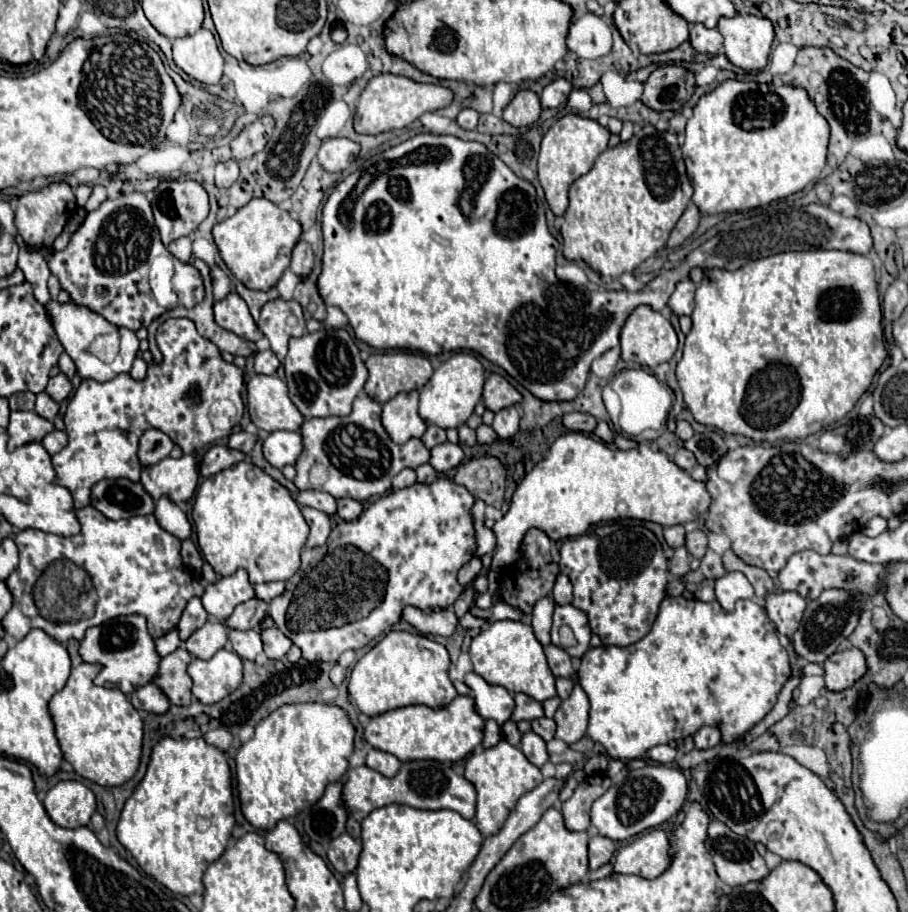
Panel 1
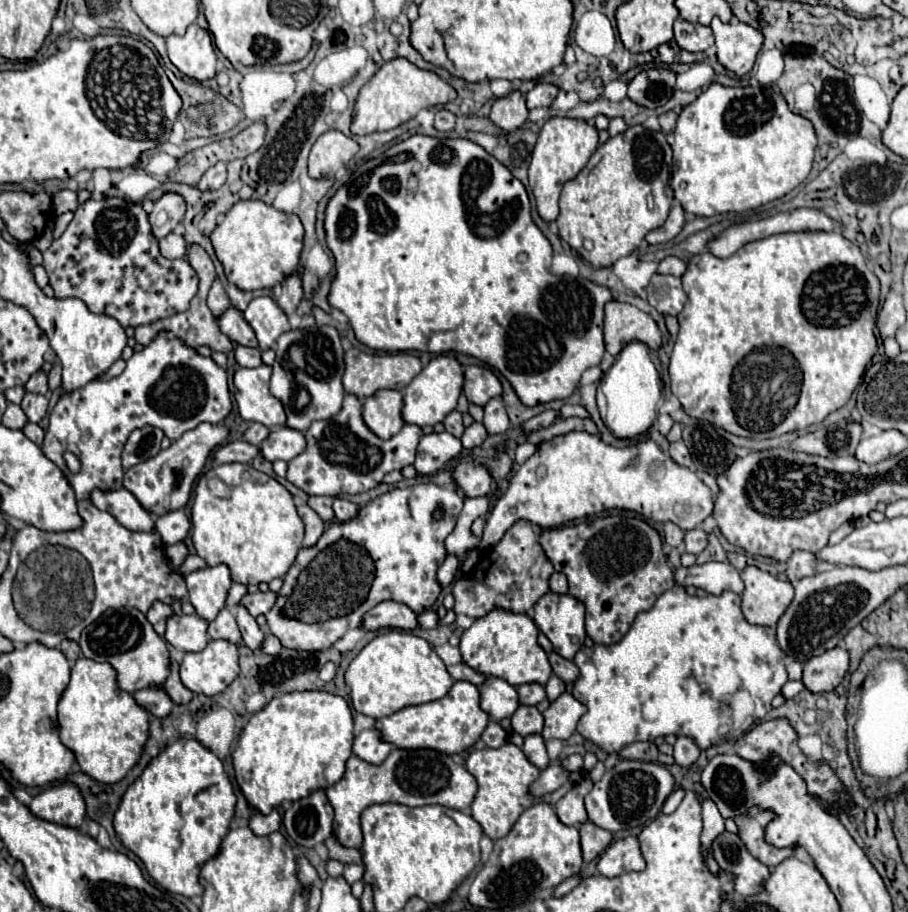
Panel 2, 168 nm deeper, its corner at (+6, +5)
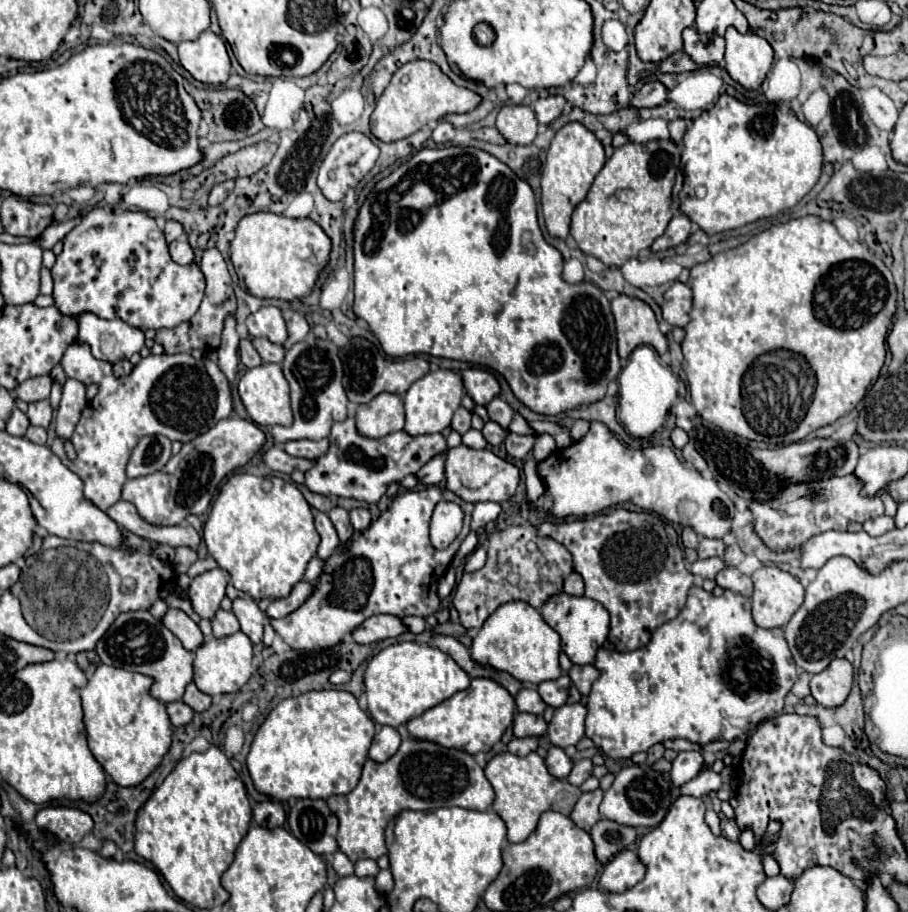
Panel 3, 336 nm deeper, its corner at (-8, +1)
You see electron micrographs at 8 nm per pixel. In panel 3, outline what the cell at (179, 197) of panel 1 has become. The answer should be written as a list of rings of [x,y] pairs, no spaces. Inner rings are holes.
[[[167,220],[167,224],[165,224],[165,238],[167,238],[167,242],[177,240],[181,234],[183,234],[183,226],[179,222],[175,222],[175,220]]]

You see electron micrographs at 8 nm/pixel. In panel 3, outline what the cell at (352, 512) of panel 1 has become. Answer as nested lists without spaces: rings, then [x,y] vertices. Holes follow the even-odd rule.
[[[353,508],[353,510],[349,512],[349,516],[351,516],[351,524],[353,524],[353,528],[355,528],[357,532],[365,530],[365,528],[371,524],[371,512],[369,512],[367,508]]]

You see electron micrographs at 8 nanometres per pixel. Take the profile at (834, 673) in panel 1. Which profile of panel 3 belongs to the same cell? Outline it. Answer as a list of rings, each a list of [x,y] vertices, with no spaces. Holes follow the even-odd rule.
[[[837,658],[823,672],[813,674],[809,686],[817,704],[827,708],[841,706],[853,686],[853,664],[845,658]]]

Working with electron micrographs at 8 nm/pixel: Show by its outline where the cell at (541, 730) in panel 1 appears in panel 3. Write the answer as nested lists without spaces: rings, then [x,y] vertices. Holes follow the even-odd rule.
[[[517,714],[515,722],[513,722],[513,734],[517,738],[525,738],[525,736],[535,736],[535,738],[543,738],[547,734],[547,722],[543,716],[535,716],[535,714]]]

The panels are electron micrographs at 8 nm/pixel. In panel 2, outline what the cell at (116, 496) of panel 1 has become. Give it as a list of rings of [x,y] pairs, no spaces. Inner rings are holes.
[[[125,488],[115,490],[115,492],[93,490],[91,502],[99,510],[113,514],[117,518],[117,522],[121,522],[127,530],[153,530],[155,528],[149,512],[143,510],[143,506],[137,502],[137,498]]]

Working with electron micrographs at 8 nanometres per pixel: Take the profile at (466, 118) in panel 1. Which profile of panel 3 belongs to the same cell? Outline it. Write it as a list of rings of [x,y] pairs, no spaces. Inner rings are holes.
[[[439,120],[437,128],[433,130],[433,140],[439,142],[439,144],[443,144],[443,142],[451,142],[453,138],[455,138],[455,128],[453,128],[453,124],[449,124],[449,122],[445,122],[445,120]]]

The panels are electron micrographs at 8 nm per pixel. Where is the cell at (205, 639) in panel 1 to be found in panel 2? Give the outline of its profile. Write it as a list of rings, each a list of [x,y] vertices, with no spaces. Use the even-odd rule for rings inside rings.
[[[173,614],[167,618],[163,638],[181,652],[199,652],[207,646],[207,622],[195,614]]]

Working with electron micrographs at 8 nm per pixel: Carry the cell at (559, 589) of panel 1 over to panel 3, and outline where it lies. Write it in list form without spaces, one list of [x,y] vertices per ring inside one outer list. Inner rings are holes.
[[[571,572],[565,580],[565,592],[571,596],[583,596],[583,578],[577,572]]]

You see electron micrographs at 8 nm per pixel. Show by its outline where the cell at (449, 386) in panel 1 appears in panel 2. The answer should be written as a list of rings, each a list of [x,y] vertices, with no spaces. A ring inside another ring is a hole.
[[[437,356],[433,358],[405,388],[403,398],[403,410],[401,418],[407,424],[415,426],[433,426],[437,422],[443,422],[443,418],[457,408],[457,398],[463,390],[463,368],[461,364],[451,356]]]

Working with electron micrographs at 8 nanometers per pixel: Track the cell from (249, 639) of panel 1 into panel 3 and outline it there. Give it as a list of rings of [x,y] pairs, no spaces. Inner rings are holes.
[[[217,610],[211,624],[213,624],[213,636],[215,638],[225,638],[225,636],[231,636],[231,634],[241,630],[239,620],[235,618],[235,614],[227,612],[227,610]]]

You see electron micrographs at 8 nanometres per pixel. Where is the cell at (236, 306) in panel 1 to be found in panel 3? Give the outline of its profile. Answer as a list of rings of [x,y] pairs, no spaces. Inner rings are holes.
[[[251,338],[255,350],[261,354],[263,362],[281,362],[285,356],[283,346],[277,346],[273,342],[269,342],[267,338]]]

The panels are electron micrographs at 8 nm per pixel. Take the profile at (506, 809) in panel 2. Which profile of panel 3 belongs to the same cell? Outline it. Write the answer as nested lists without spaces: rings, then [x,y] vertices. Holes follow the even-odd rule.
[[[511,752],[497,754],[487,762],[485,776],[495,790],[493,810],[505,822],[509,842],[523,842],[535,830],[539,816],[547,810],[555,810],[569,816],[581,796],[581,788],[571,786],[567,780],[551,776],[543,758],[537,752],[531,752],[527,756],[515,756]]]

